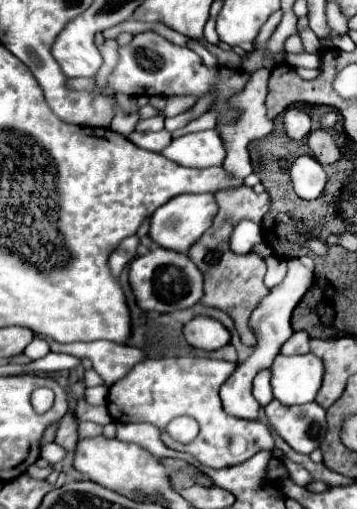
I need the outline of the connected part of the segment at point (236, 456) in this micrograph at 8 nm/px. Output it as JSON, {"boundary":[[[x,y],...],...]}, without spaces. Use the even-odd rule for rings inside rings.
{"boundary":[[[167,357],[167,359],[147,359],[139,365],[135,365],[129,375],[125,375],[123,379],[119,379],[107,395],[107,409],[111,413],[111,419],[115,423],[151,423],[155,427],[161,429],[161,439],[169,449],[177,449],[177,451],[187,451],[191,453],[201,465],[213,467],[213,469],[221,469],[221,467],[231,467],[235,463],[247,461],[251,455],[255,455],[261,449],[273,449],[273,437],[271,431],[265,423],[261,421],[245,421],[245,419],[237,419],[233,415],[227,415],[223,411],[221,399],[219,399],[219,387],[221,383],[235,371],[237,363],[229,363],[229,361],[215,361],[215,359],[197,359],[197,357]],[[179,415],[189,415],[199,423],[201,433],[205,435],[197,435],[195,441],[191,441],[189,445],[177,443],[173,441],[167,433],[165,427],[171,419],[179,417]]]}

